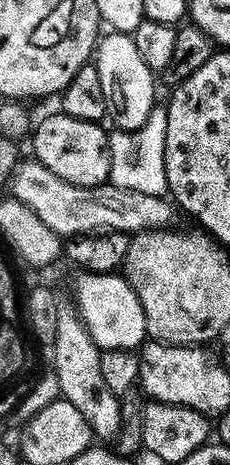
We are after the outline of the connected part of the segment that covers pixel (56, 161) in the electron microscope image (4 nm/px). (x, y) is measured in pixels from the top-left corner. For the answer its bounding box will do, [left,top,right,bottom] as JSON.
[34,114,111,188]

